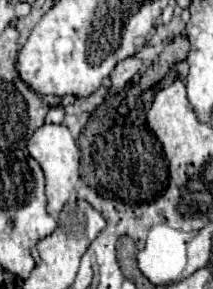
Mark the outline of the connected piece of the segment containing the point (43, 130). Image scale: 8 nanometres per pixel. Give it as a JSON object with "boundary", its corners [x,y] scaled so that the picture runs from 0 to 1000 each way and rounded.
{"boundary":[[[197,429],[169,443],[169,457],[131,484],[131,526],[169,561],[197,574],[216,602],[216,678],[225,678],[225,734],[244,747],[272,747],[272,734],[300,720],[300,706],[329,692],[338,657],[366,644],[376,623],[371,561],[376,533],[347,471],[300,429]]]}

